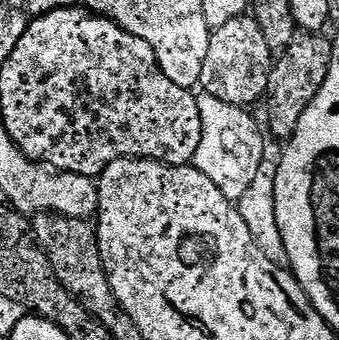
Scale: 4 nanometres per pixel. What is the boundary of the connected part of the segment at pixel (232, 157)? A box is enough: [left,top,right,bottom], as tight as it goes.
[191,92,267,202]

